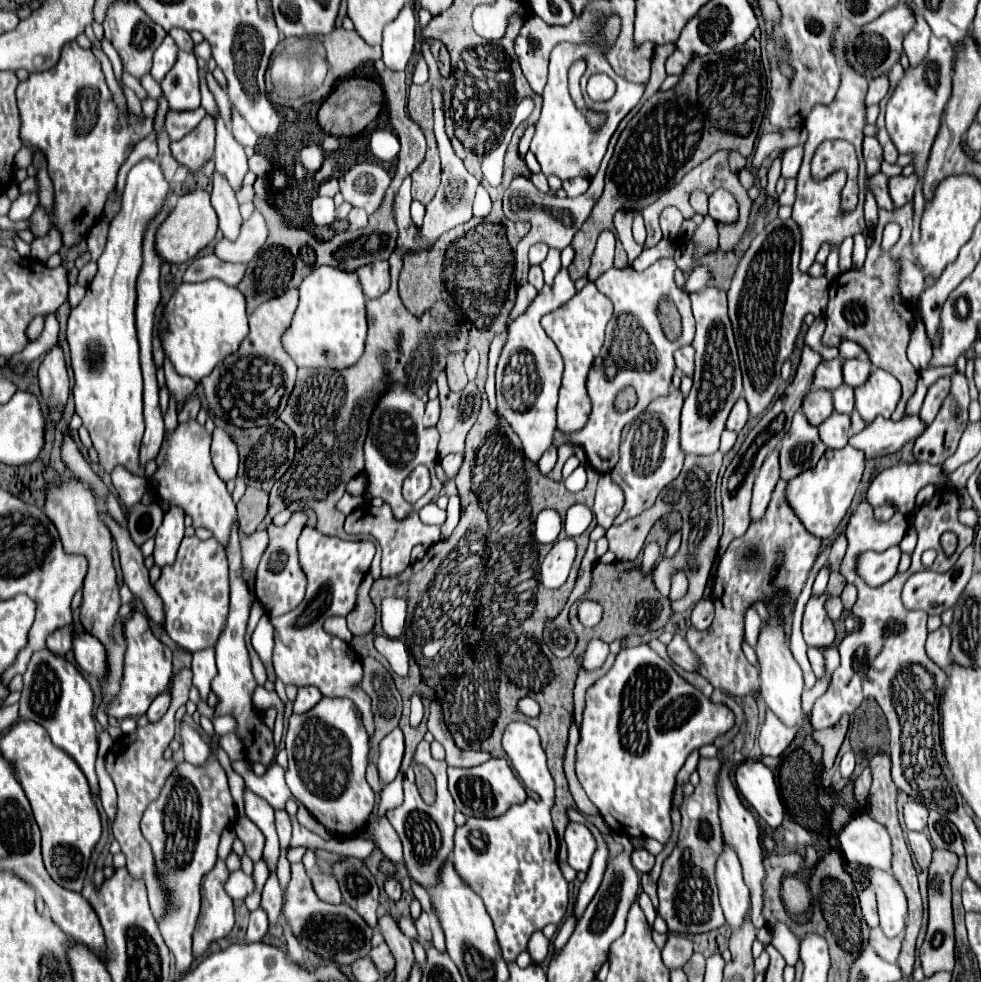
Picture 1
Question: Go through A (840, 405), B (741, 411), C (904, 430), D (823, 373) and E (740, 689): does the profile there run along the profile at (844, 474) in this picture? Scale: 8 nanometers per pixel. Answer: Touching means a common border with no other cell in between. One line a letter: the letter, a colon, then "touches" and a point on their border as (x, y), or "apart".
A: apart
B: apart
C: touches (858, 448)
D: apart
E: touches (796, 516)

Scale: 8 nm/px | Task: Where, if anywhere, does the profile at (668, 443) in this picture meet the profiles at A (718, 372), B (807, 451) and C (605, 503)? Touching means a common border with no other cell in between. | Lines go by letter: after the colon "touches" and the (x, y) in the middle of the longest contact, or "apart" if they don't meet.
A: touches (680, 428)
B: apart
C: touches (623, 494)

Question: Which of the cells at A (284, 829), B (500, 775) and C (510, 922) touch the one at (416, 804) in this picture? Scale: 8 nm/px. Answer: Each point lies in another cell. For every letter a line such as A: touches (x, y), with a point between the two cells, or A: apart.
A: apart
B: touches (449, 789)
C: touches (453, 843)

